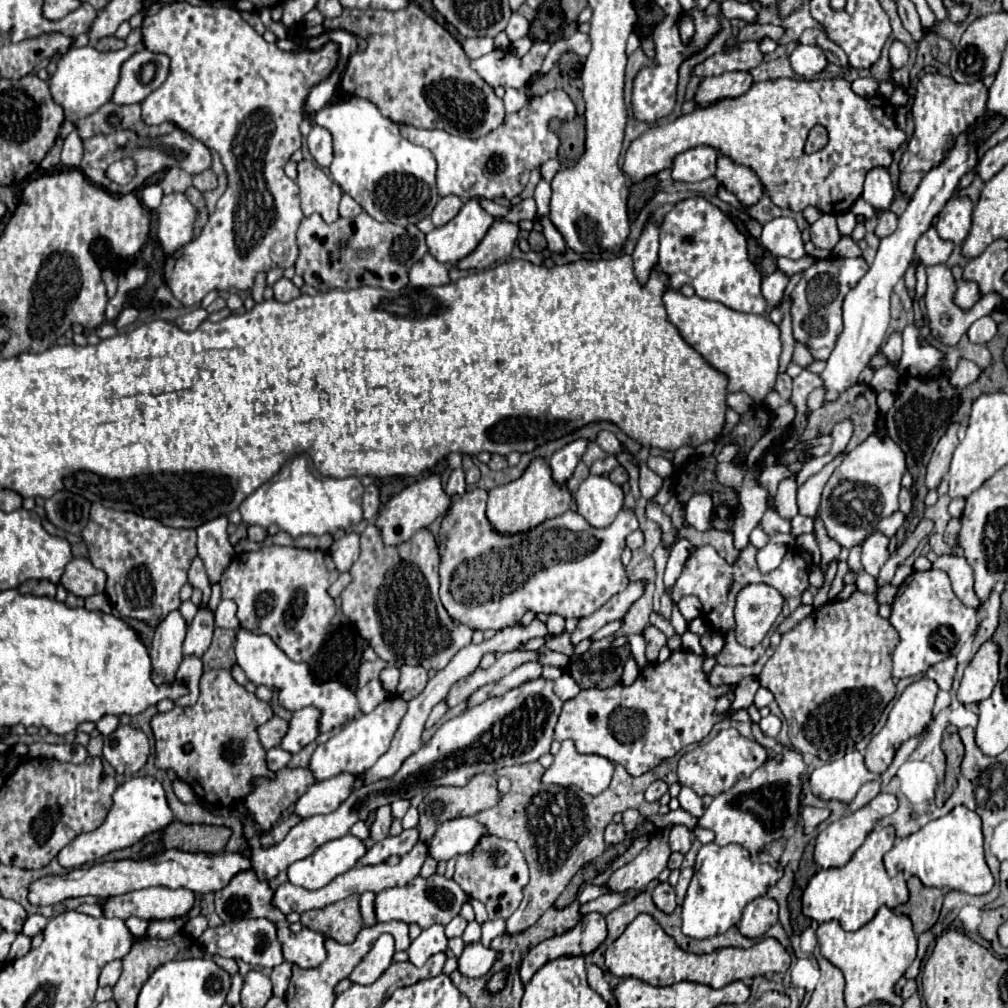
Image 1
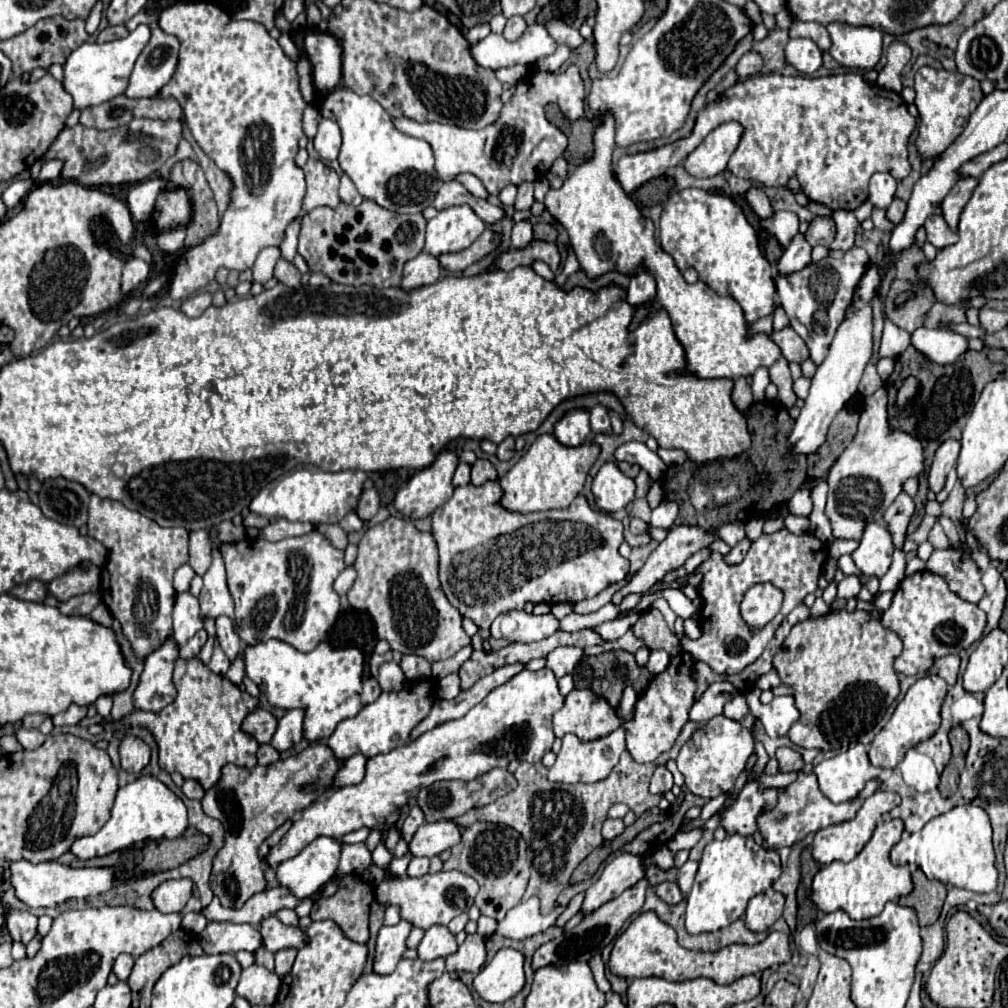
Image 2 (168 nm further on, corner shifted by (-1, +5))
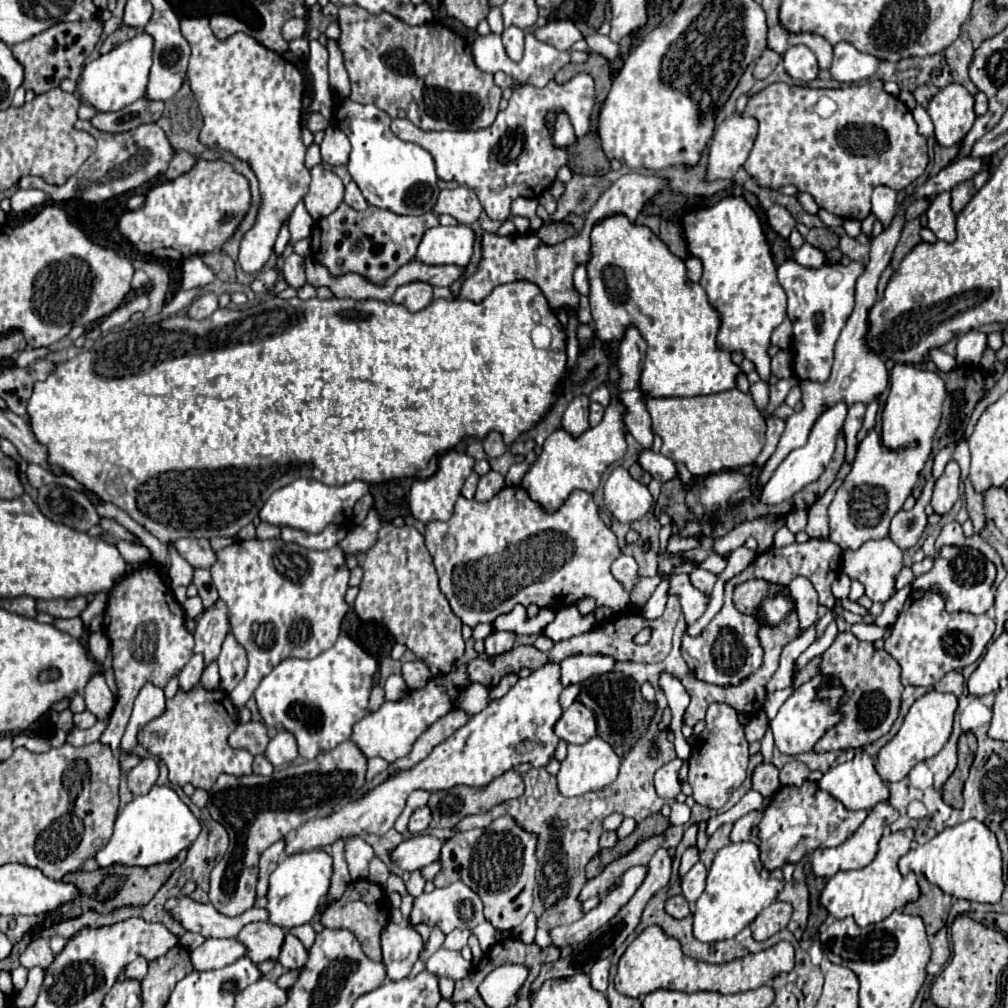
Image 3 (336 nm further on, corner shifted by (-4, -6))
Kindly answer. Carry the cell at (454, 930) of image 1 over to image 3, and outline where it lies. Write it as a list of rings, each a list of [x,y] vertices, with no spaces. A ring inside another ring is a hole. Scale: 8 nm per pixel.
[[[456,929],[452,933],[446,935],[446,941],[444,941],[444,949],[454,949],[454,951],[460,951],[466,943],[468,943],[468,937],[470,937],[470,931],[468,929]]]

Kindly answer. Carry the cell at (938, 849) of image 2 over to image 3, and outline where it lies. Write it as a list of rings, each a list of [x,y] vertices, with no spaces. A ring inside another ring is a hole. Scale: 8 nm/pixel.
[[[976,819],[945,827],[942,833],[922,845],[913,839],[910,851],[899,859],[898,869],[903,876],[909,872],[926,875],[932,885],[956,899],[998,903],[1004,891],[1002,857],[996,835]]]

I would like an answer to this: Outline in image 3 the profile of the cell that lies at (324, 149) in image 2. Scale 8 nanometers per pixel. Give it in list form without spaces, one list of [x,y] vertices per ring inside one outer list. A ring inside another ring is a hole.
[[[328,127],[324,131],[324,141],[320,143],[322,163],[326,165],[346,165],[350,155],[350,141],[338,127]]]

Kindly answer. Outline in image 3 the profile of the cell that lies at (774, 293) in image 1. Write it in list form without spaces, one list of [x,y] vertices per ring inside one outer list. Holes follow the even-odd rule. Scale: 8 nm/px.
[[[804,243],[804,245],[794,253],[794,261],[796,261],[798,265],[808,267],[808,269],[818,269],[818,267],[824,265],[824,253],[818,251],[816,247]]]

